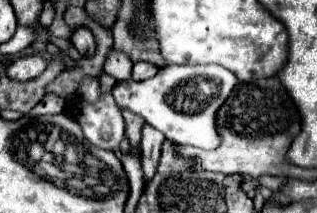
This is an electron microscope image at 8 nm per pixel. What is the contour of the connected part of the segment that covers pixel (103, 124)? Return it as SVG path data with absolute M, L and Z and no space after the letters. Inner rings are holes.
M104 71L98 77L102 83L104 97L94 105L80 103L78 107L75 107L75 115L84 131L84 137L92 145L108 149L108 151L116 151L120 147L120 141L124 139L122 111L118 109L118 105L114 103L112 95L110 95L110 87L116 81L114 81L114 77L106 75Z

